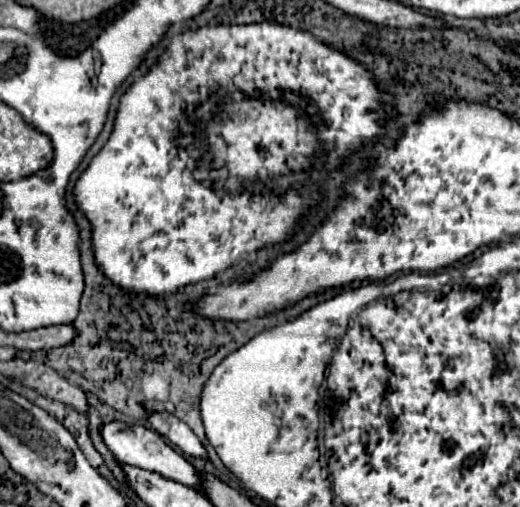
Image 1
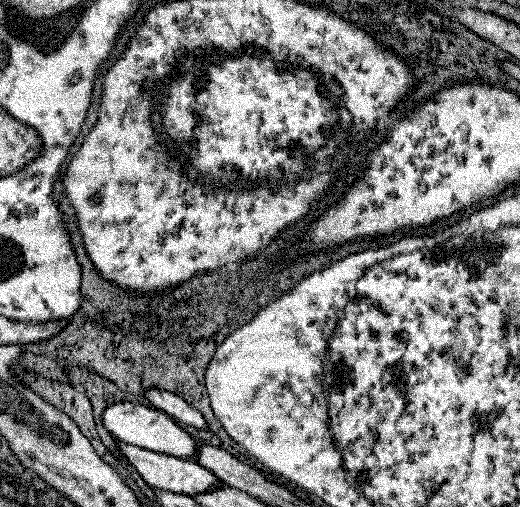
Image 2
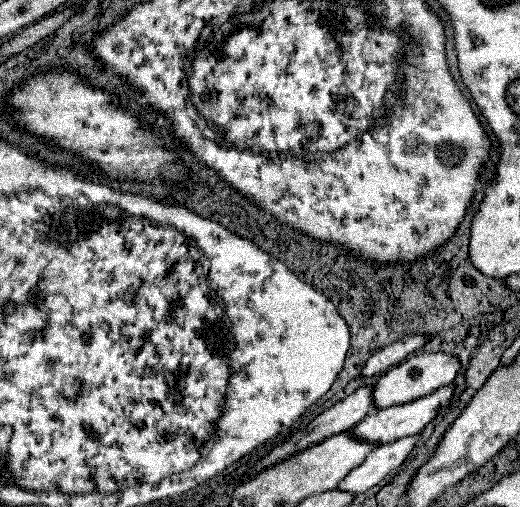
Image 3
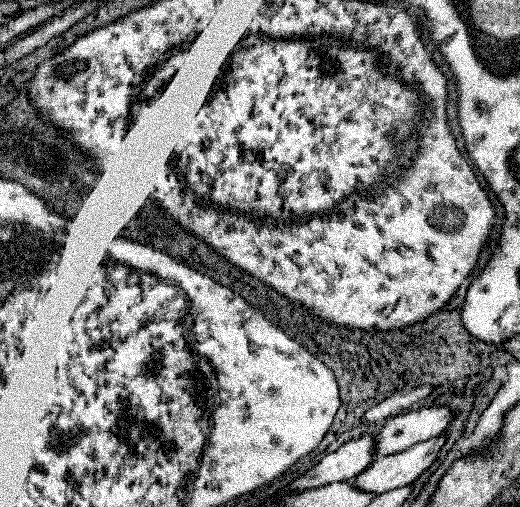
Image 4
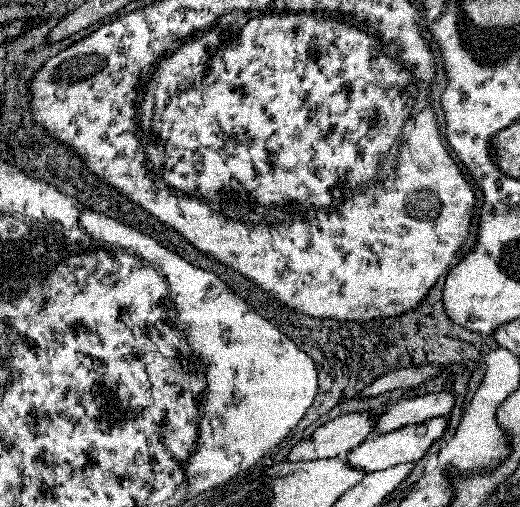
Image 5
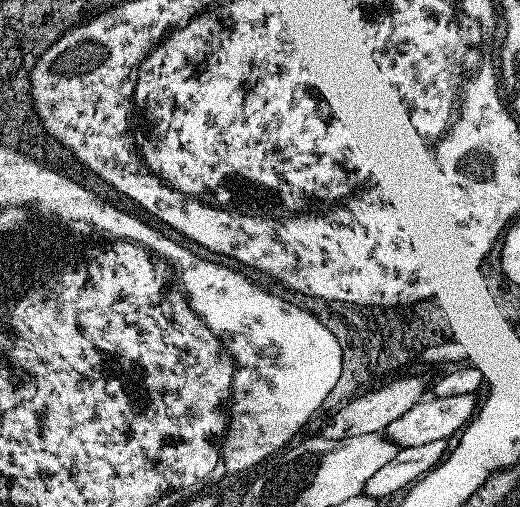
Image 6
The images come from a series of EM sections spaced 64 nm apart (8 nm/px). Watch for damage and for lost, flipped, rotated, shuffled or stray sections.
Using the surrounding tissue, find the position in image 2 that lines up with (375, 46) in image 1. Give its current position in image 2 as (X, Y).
(358, 16)

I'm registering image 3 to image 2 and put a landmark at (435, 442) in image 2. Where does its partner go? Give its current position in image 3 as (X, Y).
(120, 409)

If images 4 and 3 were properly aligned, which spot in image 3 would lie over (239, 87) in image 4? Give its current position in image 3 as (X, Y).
(248, 35)

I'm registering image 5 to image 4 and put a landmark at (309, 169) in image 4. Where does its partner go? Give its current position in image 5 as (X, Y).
(300, 158)

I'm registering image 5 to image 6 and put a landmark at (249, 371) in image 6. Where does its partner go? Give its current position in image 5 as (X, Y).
(225, 388)

